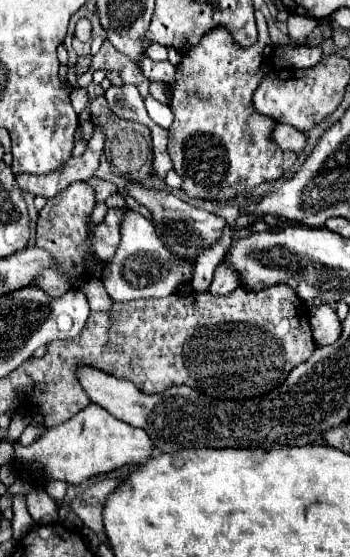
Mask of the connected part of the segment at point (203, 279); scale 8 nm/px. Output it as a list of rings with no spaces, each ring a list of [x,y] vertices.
[[[226,227],[226,229],[224,229],[224,235],[220,237],[220,241],[218,241],[214,247],[210,247],[210,249],[200,249],[194,276],[191,281],[191,286],[194,291],[200,293],[209,288],[216,265],[224,259],[226,251],[228,251],[228,247],[230,247],[230,243],[232,243],[232,235],[234,235],[234,229],[232,229],[232,227]]]

